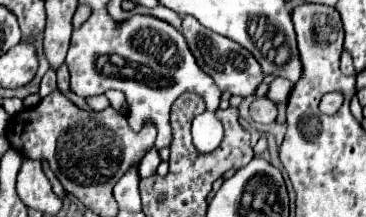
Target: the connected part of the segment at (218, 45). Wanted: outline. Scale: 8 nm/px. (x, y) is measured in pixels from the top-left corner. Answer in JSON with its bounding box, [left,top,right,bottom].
[182,16,262,96]

